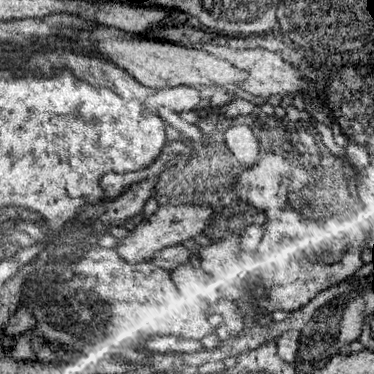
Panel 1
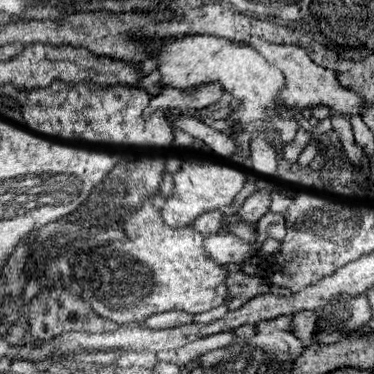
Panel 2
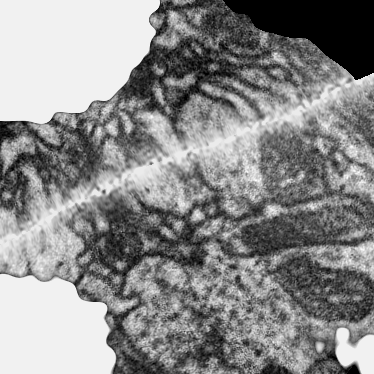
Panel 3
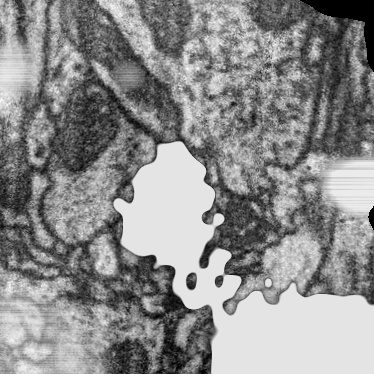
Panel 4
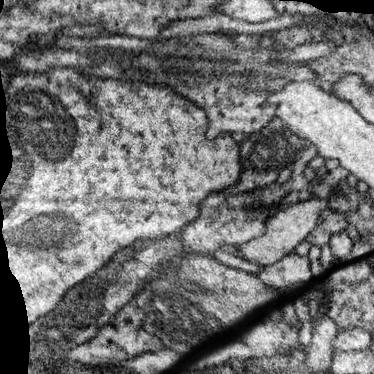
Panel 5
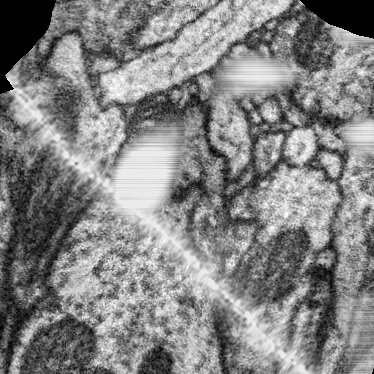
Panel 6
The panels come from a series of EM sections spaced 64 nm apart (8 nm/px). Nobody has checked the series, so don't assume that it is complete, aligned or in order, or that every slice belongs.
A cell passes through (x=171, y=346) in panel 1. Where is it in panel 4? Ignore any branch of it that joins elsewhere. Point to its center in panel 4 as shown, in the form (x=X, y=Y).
(x=38, y=131)

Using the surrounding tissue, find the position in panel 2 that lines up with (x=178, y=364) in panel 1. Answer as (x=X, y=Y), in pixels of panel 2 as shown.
(x=183, y=336)

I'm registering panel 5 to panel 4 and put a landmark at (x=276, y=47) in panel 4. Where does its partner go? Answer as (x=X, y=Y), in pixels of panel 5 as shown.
(x=92, y=128)

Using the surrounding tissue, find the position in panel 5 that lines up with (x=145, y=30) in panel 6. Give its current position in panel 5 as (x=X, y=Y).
(x=363, y=97)

